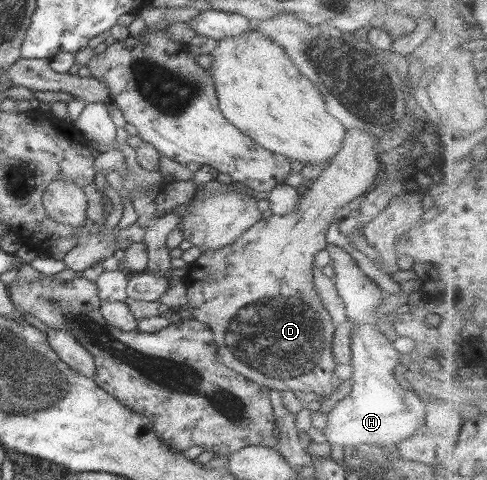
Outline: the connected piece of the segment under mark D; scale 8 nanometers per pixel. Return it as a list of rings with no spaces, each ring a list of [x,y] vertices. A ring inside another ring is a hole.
[[[346,130],[342,149],[331,159],[310,189],[299,197],[295,211],[257,221],[232,246],[204,252],[189,265],[186,284],[194,318],[212,330],[224,365],[258,385],[279,392],[304,391],[315,393],[323,400],[340,387],[343,380],[335,374],[338,363],[333,354],[336,324],[315,290],[314,256],[328,245],[326,231],[335,220],[335,213],[356,198],[366,195],[379,182],[382,174],[379,145],[383,141],[366,134],[366,131]]]

